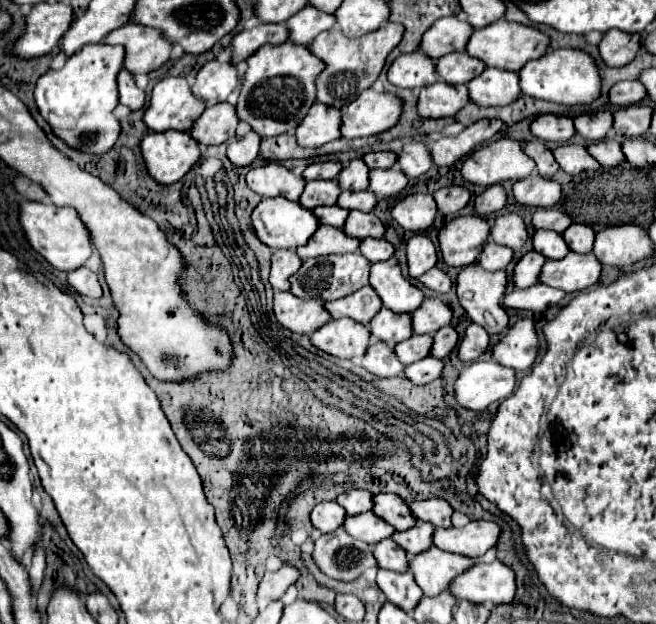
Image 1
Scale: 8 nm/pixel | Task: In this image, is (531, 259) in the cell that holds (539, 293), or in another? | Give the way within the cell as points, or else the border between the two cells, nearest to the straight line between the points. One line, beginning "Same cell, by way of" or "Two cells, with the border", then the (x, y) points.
Two cells, with the border (515, 287), (524, 289), (530, 288), (531, 286), (533, 286), (533, 284), (537, 284), (537, 282), (539, 282)

